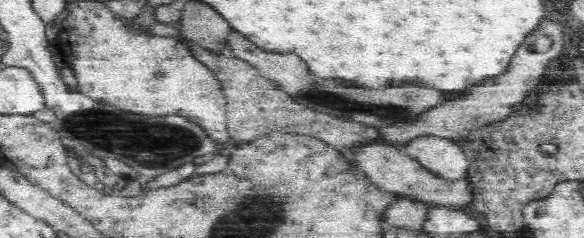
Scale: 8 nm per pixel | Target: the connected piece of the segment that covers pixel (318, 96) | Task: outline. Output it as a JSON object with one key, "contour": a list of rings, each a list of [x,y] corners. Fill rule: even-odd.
{"contour":[[[229,28],[226,36],[221,40],[221,48],[227,48],[233,56],[247,62],[248,66],[257,66],[259,72],[277,84],[281,90],[291,94],[295,102],[301,102],[305,106],[313,106],[313,110],[321,110],[325,114],[344,116],[345,118],[356,119],[357,122],[364,122],[378,130],[385,126],[391,126],[401,120],[413,120],[433,104],[443,100],[440,90],[433,90],[421,84],[403,84],[403,86],[387,86],[387,88],[359,88],[359,86],[345,86],[339,78],[321,78],[315,76],[307,62],[303,62],[297,54],[291,52],[269,52],[257,46],[251,38],[245,36],[236,28]]]}

